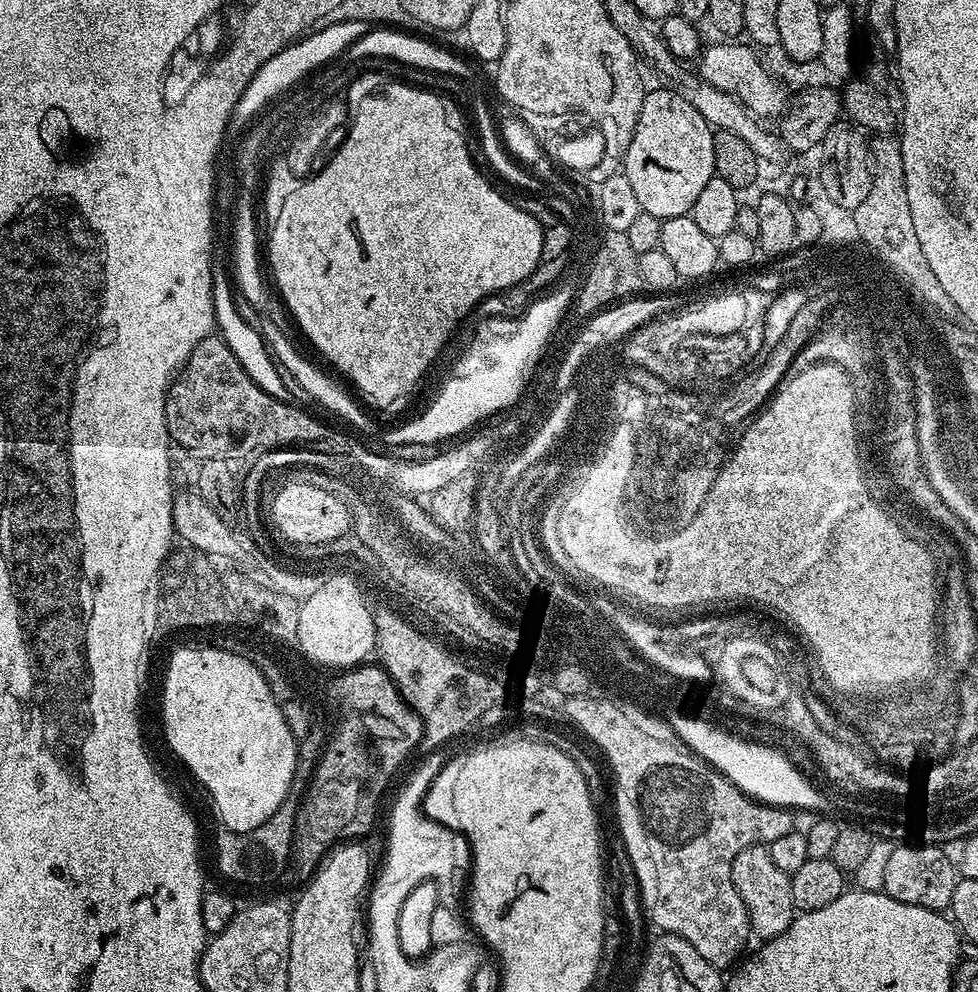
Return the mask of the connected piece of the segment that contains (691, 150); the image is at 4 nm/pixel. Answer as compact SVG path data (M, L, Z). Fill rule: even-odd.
M671 87L645 91L642 110L638 114L638 126L622 161L622 175L630 182L641 212L654 214L660 220L689 215L706 182L710 182L710 178L716 175L713 127Z

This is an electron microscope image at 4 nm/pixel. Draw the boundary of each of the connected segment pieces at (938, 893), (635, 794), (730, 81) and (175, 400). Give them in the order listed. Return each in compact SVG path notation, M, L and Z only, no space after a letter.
M904 842L896 846L887 859L885 882L882 891L898 902L906 902L906 906L922 906L926 910L944 912L951 906L951 898L958 881L958 869L951 855L943 852L943 847L935 843Z
M632 707L624 708L624 712L616 712L616 708L588 708L588 720L584 720L584 728L588 728L588 732L592 736L596 736L596 740L603 744L605 752L608 752L616 766L617 776L620 777L620 781L614 785L614 791L616 791L616 820L620 823L620 836L624 839L625 849L623 848L623 851L632 864L640 883L640 899L644 905L647 919L651 923L653 920L660 927L661 933L680 936L686 942L690 942L690 946L694 946L694 950L698 950L698 954L702 954L702 958L706 958L708 964L712 964L721 970L731 969L745 955L744 947L747 946L748 940L750 941L748 911L732 881L734 858L738 858L738 854L742 854L742 850L746 850L750 846L755 844L767 846L774 842L774 838L782 838L782 834L790 834L794 830L793 813L787 808L763 804L752 799L742 789L732 784L723 773L717 771L707 761L699 758L695 752L689 749L676 736L676 732L668 724L667 719L660 717L659 720L658 717L651 716L643 707L637 711L633 711Z
M720 42L724 44L712 44L708 49L705 47L698 56L698 75L718 90L733 93L741 104L756 118L762 116L779 117L785 111L784 104L785 85L779 79L776 80L764 69L764 64L755 56L747 43L740 42Z
M213 334L207 336L203 342L197 346L188 361L184 363L183 368L180 369L175 380L172 381L168 387L168 397L166 398L166 424L171 426L172 432L175 433L176 439L183 441L188 448L195 448L202 456L243 456L246 452L251 452L254 448L271 447L274 444L286 444L294 440L328 440L328 432L324 432L328 426L323 419L315 420L308 412L303 412L300 408L295 408L295 403L287 400L279 400L270 394L266 394L254 382L254 378L250 378L250 374L246 374L246 370L242 370L242 362L238 362L238 358L234 358L234 354L230 350L230 346L226 346L226 342L219 335Z

